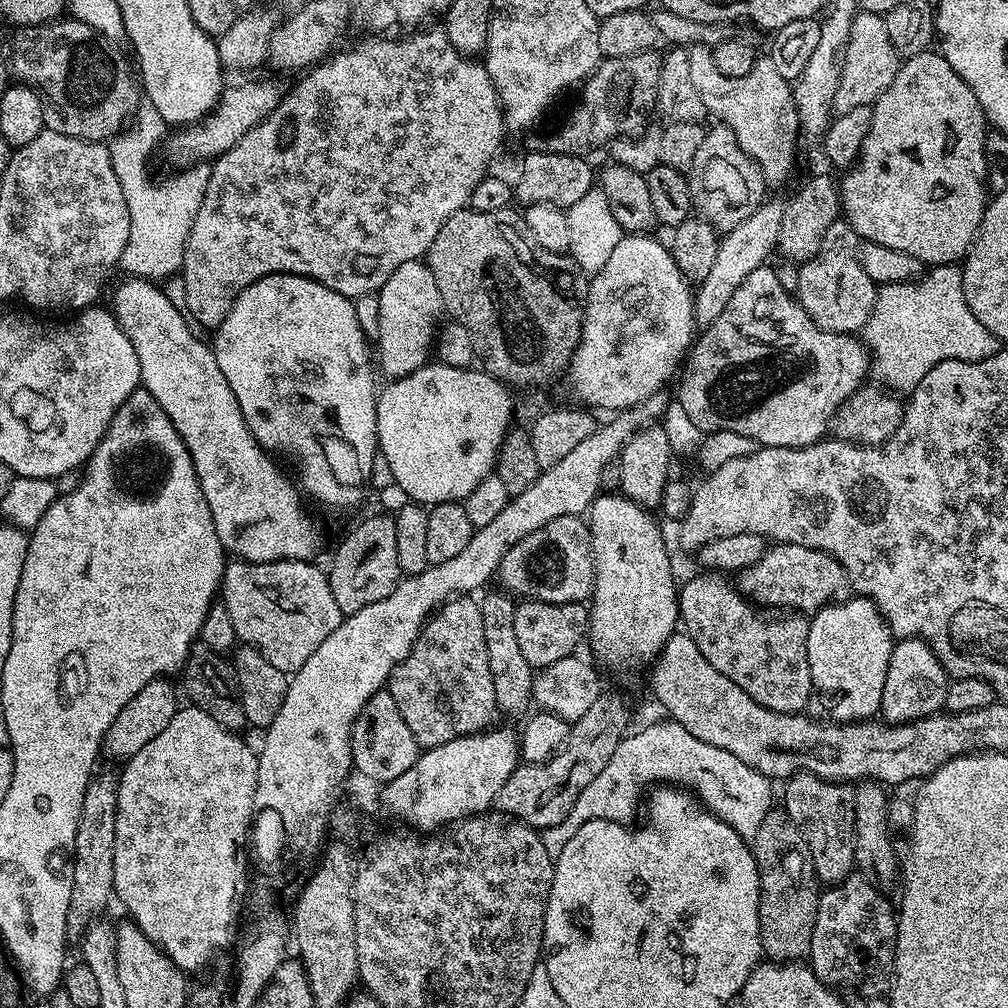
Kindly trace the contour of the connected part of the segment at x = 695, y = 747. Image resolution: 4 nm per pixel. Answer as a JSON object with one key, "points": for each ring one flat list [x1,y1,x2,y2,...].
{"points":[[663,719,657,724,646,725,641,732,629,731,622,742,618,742,610,762,606,762,606,767,598,773,598,778,594,778,594,782,590,782,590,786,586,786,586,790,578,794,578,802,570,806,570,814,566,814,562,822,543,829,546,854,553,858,560,856,562,846,566,846,566,842,570,842,570,838,574,838,574,834,578,834,578,830,586,826,586,822,605,820,631,825,631,820,640,808,640,799,646,796,646,789,661,782,691,790,709,812,726,822,726,826,738,830,743,840,750,842,754,834,758,834,762,818,766,818,768,811,774,807,773,781,758,770,746,766,742,758,734,758,730,750,710,746,710,742,694,738,694,734,690,734,690,730,686,730,686,726,676,720]]}

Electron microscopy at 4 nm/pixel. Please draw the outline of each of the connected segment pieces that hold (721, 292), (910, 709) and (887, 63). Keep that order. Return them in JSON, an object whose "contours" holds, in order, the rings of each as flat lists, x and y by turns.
{"contours":[[[765,199,763,204,746,218,746,222,738,222,729,232,720,236,718,254,714,254,714,262,711,269,706,273,694,288,694,314,697,325,701,329,708,328,726,310,734,290,742,286,742,282,750,275,750,270,765,267,769,263,768,255,777,251,778,230,782,227,782,216,784,214,785,201]],[[919,636,897,639,892,646,890,666,886,666,886,682,882,685,882,702,879,715,889,724,905,724,921,720,941,711,946,702,950,677,942,662,925,640]],[[857,11,850,26,850,38,844,43,840,81,832,108,837,113,854,110,854,106,875,104,877,98,894,82,898,74,902,57,890,46,890,34,886,34,886,22,878,12]]]}

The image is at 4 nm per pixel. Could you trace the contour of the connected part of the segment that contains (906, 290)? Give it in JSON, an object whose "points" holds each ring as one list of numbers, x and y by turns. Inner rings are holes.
{"points":[[938,264,929,267,919,278,883,285,876,293,874,310,864,323,862,339,870,353,871,375,881,385,900,394,911,393,918,382,938,366,938,362,981,360,983,356,999,352,1002,347,1002,341,990,334,974,314,970,314,970,306,966,306,966,294,962,290,962,271,956,264]]}

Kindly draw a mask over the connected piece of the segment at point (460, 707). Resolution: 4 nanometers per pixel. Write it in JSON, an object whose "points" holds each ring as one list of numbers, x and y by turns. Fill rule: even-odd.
{"points":[[465,594,447,600,420,629,410,654,390,674,386,690,398,706,398,714,410,726,410,734,419,742,421,749,442,746,454,738,485,731,498,716,494,698,494,678,490,674,490,661,486,659,486,637,482,631,480,605,471,595]]}

